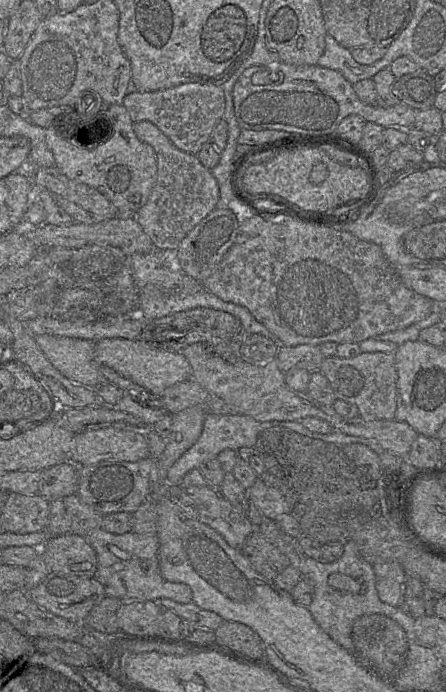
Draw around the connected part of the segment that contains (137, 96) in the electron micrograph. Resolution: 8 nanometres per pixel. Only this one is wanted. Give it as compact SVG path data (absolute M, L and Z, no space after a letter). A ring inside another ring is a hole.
M185 83L164 90L127 94L122 105L134 123L153 123L178 149L196 155L210 141L214 127L223 118L225 95L219 85Z

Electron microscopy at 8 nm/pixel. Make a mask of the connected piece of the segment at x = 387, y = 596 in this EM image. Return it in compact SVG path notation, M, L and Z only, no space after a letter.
M398 561L373 564L375 587L384 603L399 607L404 600L407 575Z

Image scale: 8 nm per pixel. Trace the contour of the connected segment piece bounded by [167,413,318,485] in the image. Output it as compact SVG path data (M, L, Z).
M207 413L202 433L197 442L186 451L170 468L168 468L167 483L180 485L182 478L191 470L198 469L203 463L216 459L217 455L226 449L237 451L242 447L254 448L258 435L269 428L283 427L303 436L318 438L318 433L302 426L299 421L279 421L279 423L263 423L251 420L251 417L239 414L213 414Z

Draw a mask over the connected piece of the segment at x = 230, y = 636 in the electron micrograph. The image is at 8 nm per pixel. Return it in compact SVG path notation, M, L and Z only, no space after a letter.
M223 621L214 631L214 636L219 643L241 651L248 656L266 657L264 656L262 640L245 624L234 621Z

